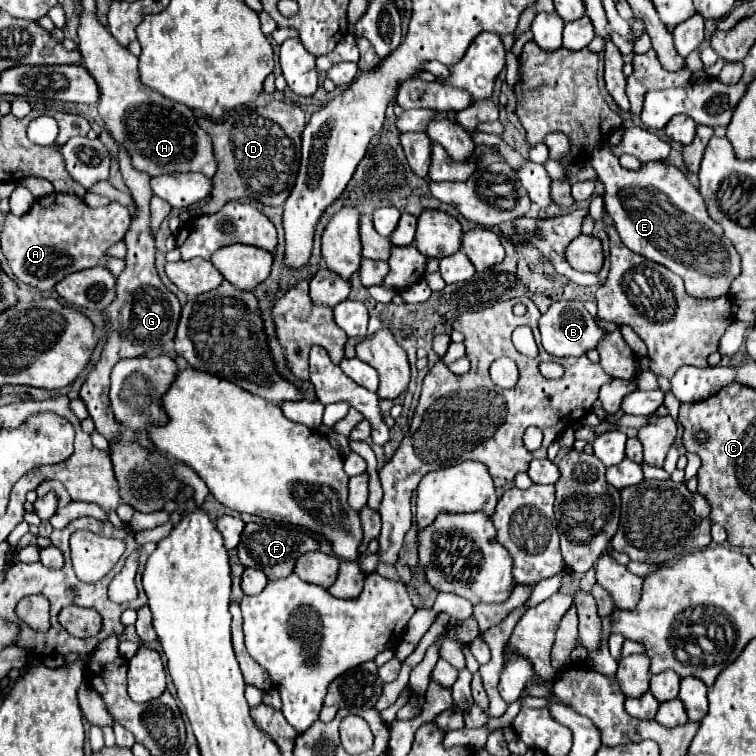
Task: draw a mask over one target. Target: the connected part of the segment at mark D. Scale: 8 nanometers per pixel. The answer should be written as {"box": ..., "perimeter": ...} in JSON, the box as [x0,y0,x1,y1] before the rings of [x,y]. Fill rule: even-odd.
{"box":[190,100,306,216],"perimeter":[[[272,100],[258,108],[254,108],[254,104],[236,108],[220,122],[200,116],[198,124],[212,138],[218,170],[212,178],[216,188],[212,188],[210,202],[198,210],[190,210],[192,216],[200,212],[212,214],[230,200],[248,200],[266,206],[282,206],[286,202],[300,168],[300,134],[306,124],[300,106]]]}

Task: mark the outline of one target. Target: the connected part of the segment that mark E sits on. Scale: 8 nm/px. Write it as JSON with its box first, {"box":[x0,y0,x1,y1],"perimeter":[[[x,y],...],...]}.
{"box":[588,144,740,296],"perimeter":[[[608,144],[596,150],[588,162],[604,184],[604,208],[624,246],[682,276],[690,296],[728,294],[730,282],[740,274],[740,254],[722,234],[720,224],[710,220],[700,192],[686,176],[668,162],[644,162],[638,170],[626,170],[608,152]]]}

